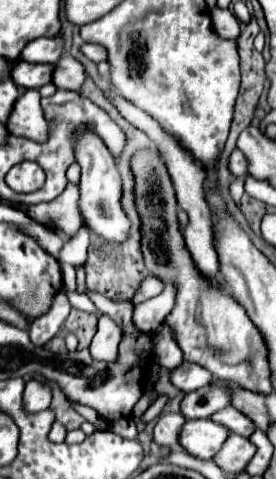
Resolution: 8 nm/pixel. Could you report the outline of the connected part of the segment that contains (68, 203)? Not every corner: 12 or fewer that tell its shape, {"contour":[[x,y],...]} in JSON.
{"contour":[[78,186],[48,204],[20,204],[30,218],[74,238],[82,226]]}

